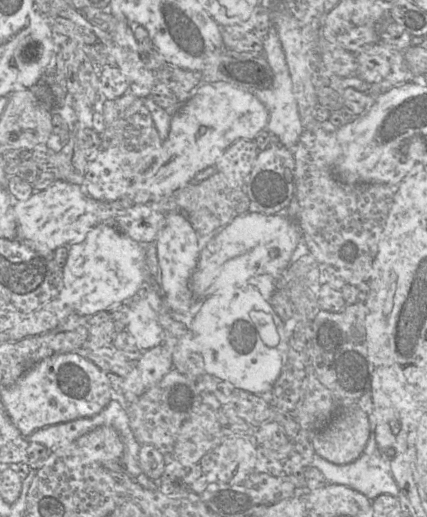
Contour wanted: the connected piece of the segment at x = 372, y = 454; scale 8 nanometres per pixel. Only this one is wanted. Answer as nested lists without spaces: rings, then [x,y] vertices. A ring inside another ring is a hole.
[[[371,423],[368,442],[358,459],[348,464],[335,464],[315,453],[312,465],[322,472],[328,483],[348,486],[364,494],[370,501],[374,500],[381,494],[389,494],[398,498],[400,496],[400,490],[396,481],[377,446],[375,431],[373,431]]]

